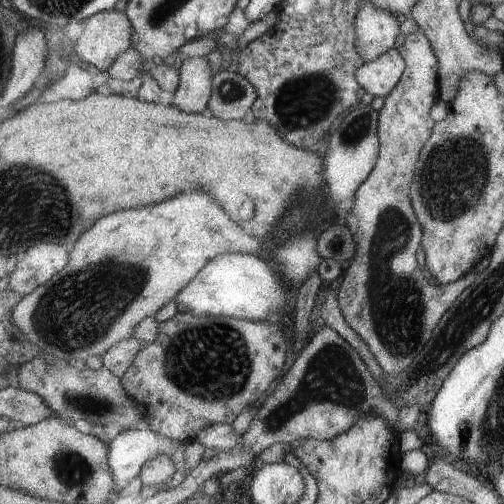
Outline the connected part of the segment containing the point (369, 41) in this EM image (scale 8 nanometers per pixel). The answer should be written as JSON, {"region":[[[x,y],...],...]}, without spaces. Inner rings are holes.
{"region":[[[373,1],[363,2],[356,22],[356,47],[366,62],[375,60],[395,46],[402,20],[391,13],[390,10],[378,7]]]}

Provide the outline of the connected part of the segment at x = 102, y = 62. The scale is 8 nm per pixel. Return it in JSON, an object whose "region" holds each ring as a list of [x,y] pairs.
{"region":[[[101,11],[83,22],[83,31],[76,40],[78,55],[97,68],[107,71],[122,52],[133,47],[131,19],[126,12]]]}

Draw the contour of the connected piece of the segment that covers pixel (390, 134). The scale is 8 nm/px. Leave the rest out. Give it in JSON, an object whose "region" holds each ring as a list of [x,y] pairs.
{"region":[[[423,28],[408,34],[405,43],[399,48],[405,60],[405,72],[399,84],[386,96],[379,109],[380,155],[378,164],[369,178],[358,188],[354,205],[346,215],[346,224],[356,240],[356,253],[346,266],[344,280],[337,293],[339,307],[345,322],[367,344],[375,360],[387,375],[396,375],[411,366],[415,357],[421,356],[425,345],[433,338],[433,330],[441,317],[475,280],[479,272],[470,270],[454,283],[431,284],[425,278],[419,262],[417,248],[422,246],[424,230],[415,212],[412,201],[412,186],[422,150],[434,131],[435,120],[431,118],[431,108],[439,100],[441,80],[439,59]]]}

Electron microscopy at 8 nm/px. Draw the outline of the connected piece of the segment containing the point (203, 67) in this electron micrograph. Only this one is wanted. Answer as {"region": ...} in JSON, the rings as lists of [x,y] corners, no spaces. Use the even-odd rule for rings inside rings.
{"region":[[[207,56],[180,57],[180,85],[172,104],[188,113],[207,112],[215,70]]]}

